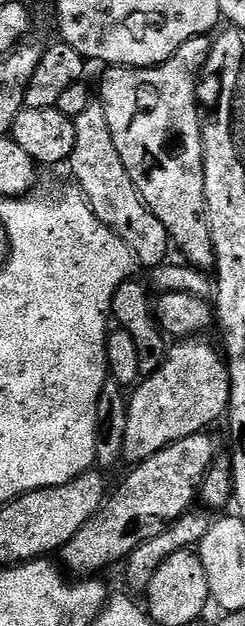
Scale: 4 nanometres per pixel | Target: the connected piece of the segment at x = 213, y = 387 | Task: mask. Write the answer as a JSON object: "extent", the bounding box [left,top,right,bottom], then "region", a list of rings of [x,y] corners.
{"extent":[125,336,229,463],"region":[[[194,336],[173,344],[177,346],[170,345],[163,365],[148,375],[132,391],[134,394],[128,395],[125,454],[130,458],[130,463],[147,460],[172,442],[208,431],[212,422],[226,417],[229,408],[229,368],[216,345],[213,347],[211,343],[201,341],[205,340]]]}

